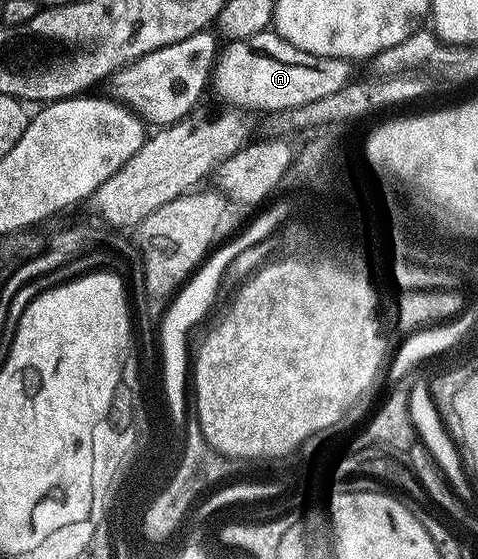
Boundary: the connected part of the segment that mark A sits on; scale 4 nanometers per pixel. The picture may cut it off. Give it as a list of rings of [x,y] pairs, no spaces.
[[[268,29],[251,36],[246,41],[231,41],[228,47],[218,52],[213,72],[213,91],[224,99],[224,104],[237,109],[257,109],[259,111],[283,111],[286,107],[298,109],[313,101],[321,101],[325,97],[333,97],[341,89],[348,87],[356,78],[356,64],[349,59],[337,57],[321,57],[305,53],[305,49],[297,49],[289,41],[280,37],[279,32]]]

